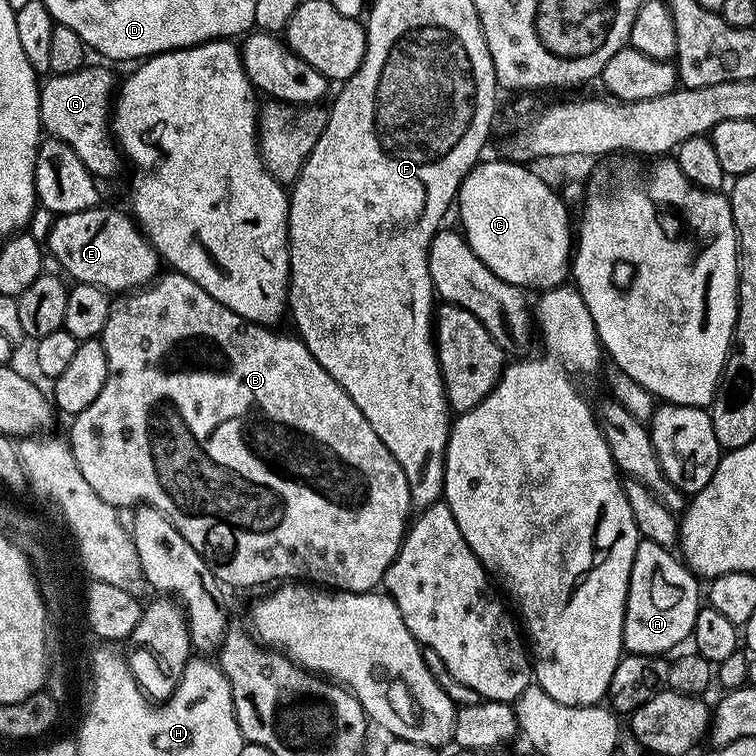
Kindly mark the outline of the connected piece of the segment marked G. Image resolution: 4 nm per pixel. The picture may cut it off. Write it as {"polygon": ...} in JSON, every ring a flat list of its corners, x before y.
{"polygon":[[85,66,76,72,62,74,61,76,52,74,47,77,48,81,40,84,40,126,41,129,51,139,66,142,78,158,82,158,82,166,90,170,93,177,112,176,122,165,122,153,112,135,110,127,110,113,114,103,114,93,118,88,118,80,112,77,112,72,108,68,91,68]]}

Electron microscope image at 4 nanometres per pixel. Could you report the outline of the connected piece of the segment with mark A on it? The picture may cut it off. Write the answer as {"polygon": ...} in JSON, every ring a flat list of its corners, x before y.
{"polygon":[[641,539,640,545,634,550,634,566,630,566,630,582,628,583,628,593,626,594,626,610,624,611,624,652,634,656,664,656,671,648,679,646,683,640,687,641,692,635,692,627,696,621,696,616,702,607,702,584,696,573,691,572,688,565,672,548,658,546,658,542,650,542]]}

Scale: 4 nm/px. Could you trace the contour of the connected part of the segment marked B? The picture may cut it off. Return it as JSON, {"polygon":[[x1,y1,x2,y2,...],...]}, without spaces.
{"polygon":[[168,270,157,275,154,283,143,290,133,290,117,295,110,306,110,318,106,318,102,337,102,343,106,350,106,362,108,363,106,386,102,386,98,398,94,398,94,402,90,402,90,406,86,406,86,410,82,410,71,421,70,443,74,462,78,462,78,470,82,470,82,478,86,478,86,482,90,482,94,494,98,494,98,498,102,498,102,502,110,502,117,510,125,510,124,508,128,507,131,509,133,506,141,504,149,504,151,508,162,510,162,514,166,514,166,518,170,518,173,526,180,531,182,538,186,538,186,542,190,542,190,546,194,546,194,550,198,550,198,554,208,563,210,570,216,575,221,585,228,587,229,584,232,588,252,588,255,584,268,584,271,580,276,580,275,582,311,582,313,585,341,592,371,592,379,589,384,583,386,570,394,563,396,555,400,552,400,544,404,541,404,533,410,524,408,511,413,511,414,508,410,498,410,486,406,482,406,474,402,470,402,466,398,466,398,462,394,462,394,454,390,454,390,450,386,450,386,446,382,446,382,438,378,438,378,434,374,434,370,422,366,422,366,414,362,414,362,410,358,410,358,406,354,406,354,398,350,398,350,394,346,394,346,390,342,390,342,386,338,386,338,382,334,382,334,378,330,378,330,374,326,374,326,370,322,370,322,366,310,354,308,347,304,345,304,341,295,335,292,335,293,337,283,336,282,333,276,331,280,330,272,326,255,324,238,314,234,314,234,310,222,306,222,302,210,298,210,294,206,294,206,290,202,290,202,286,198,286,198,282,186,278,175,270]]}

